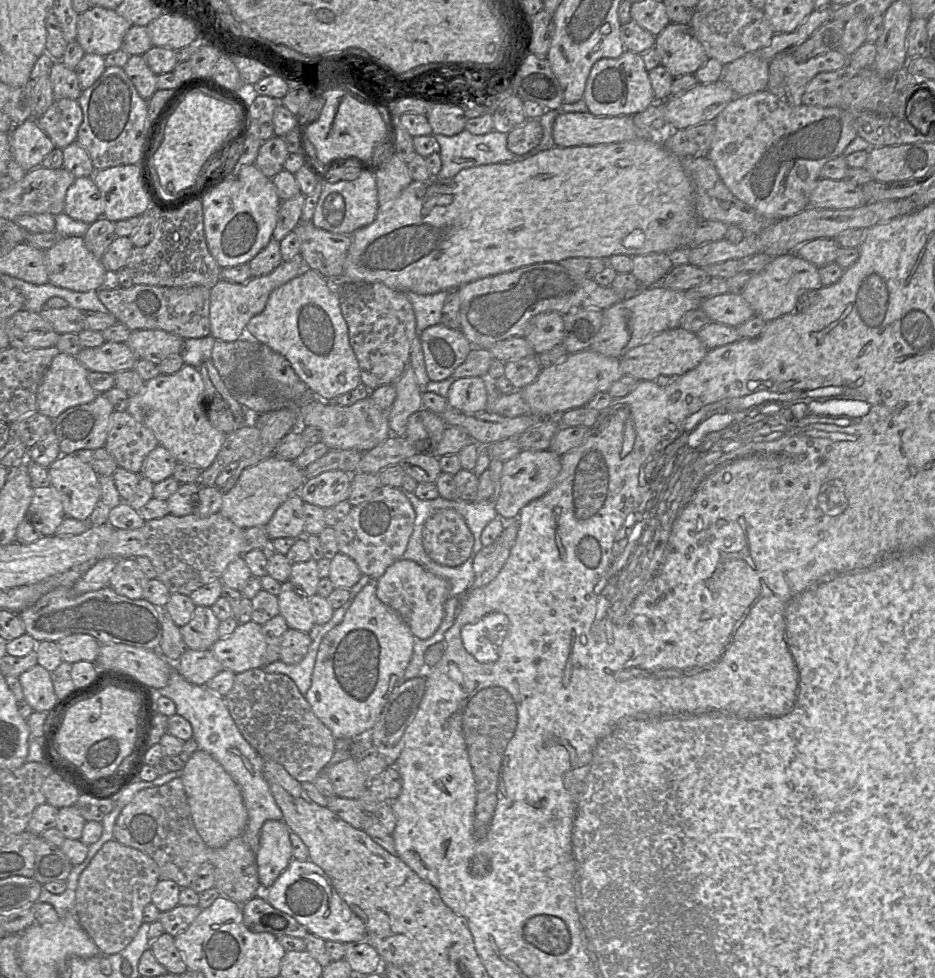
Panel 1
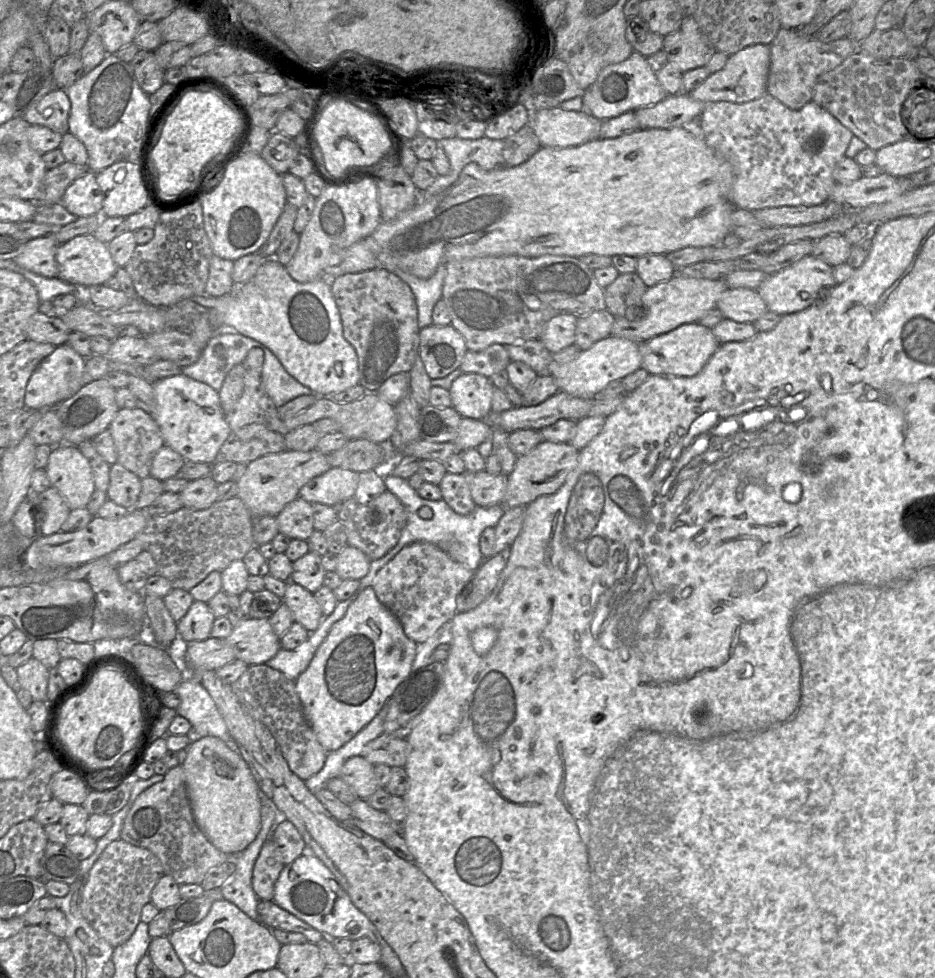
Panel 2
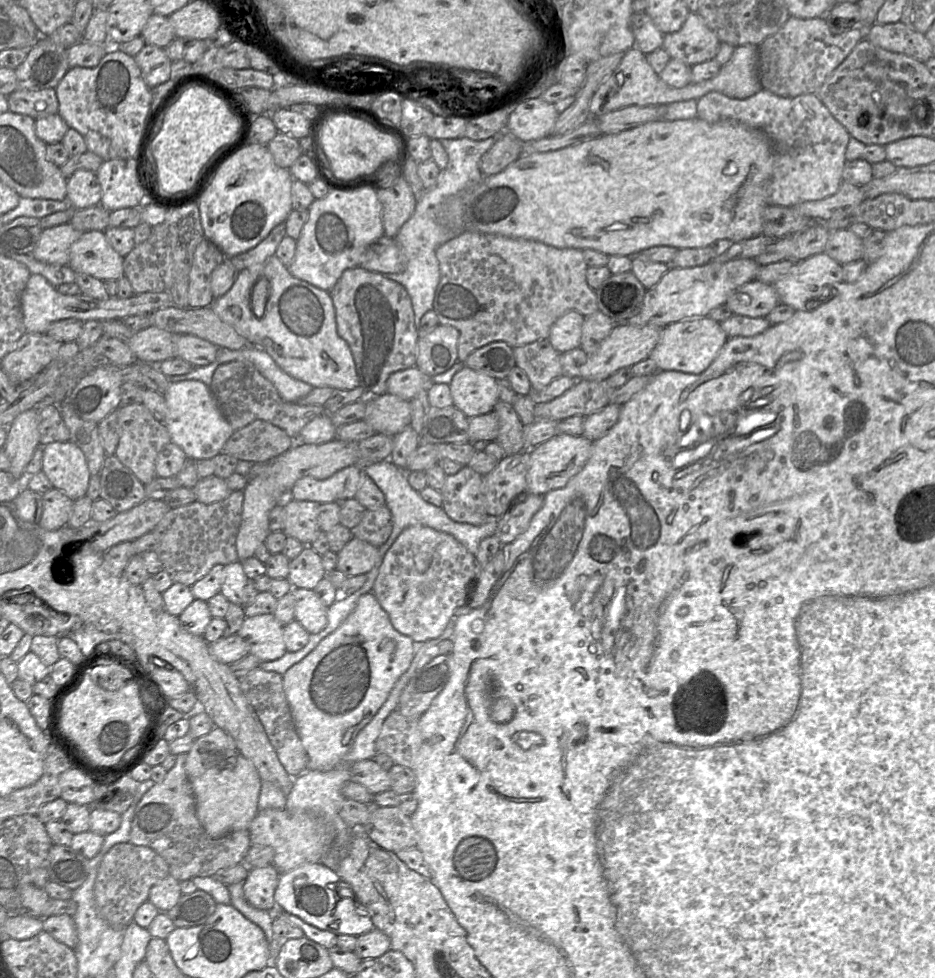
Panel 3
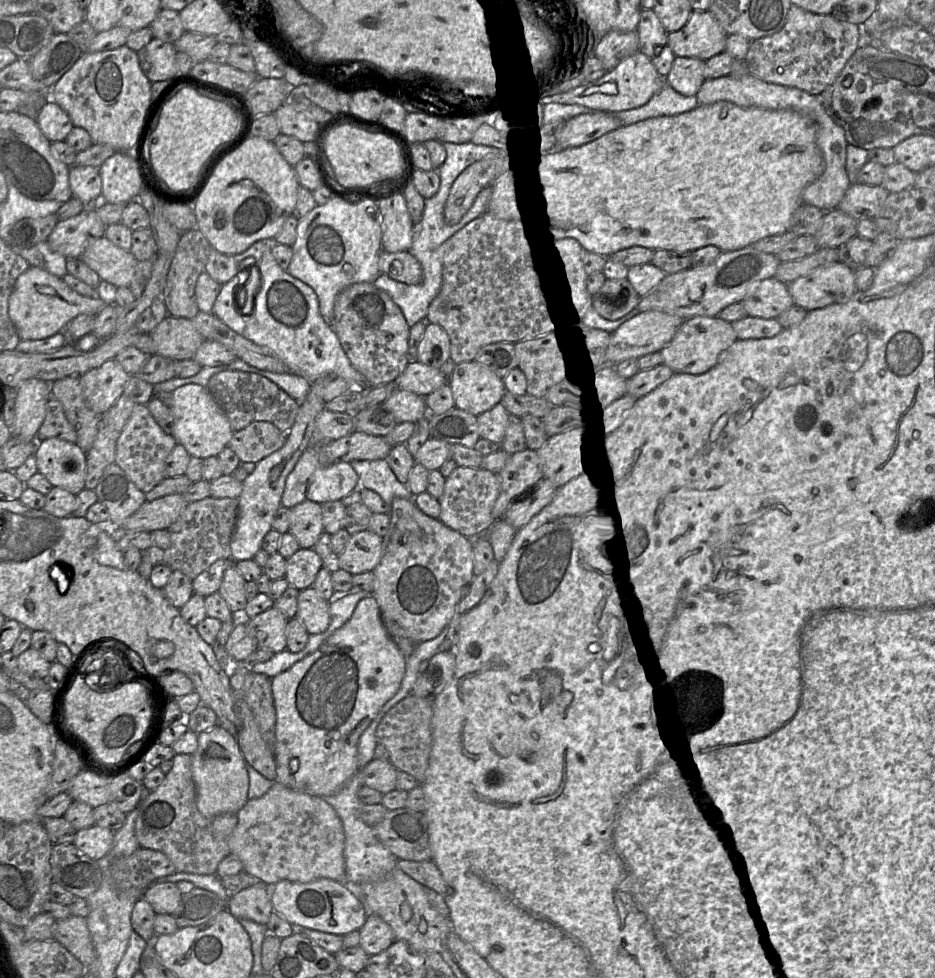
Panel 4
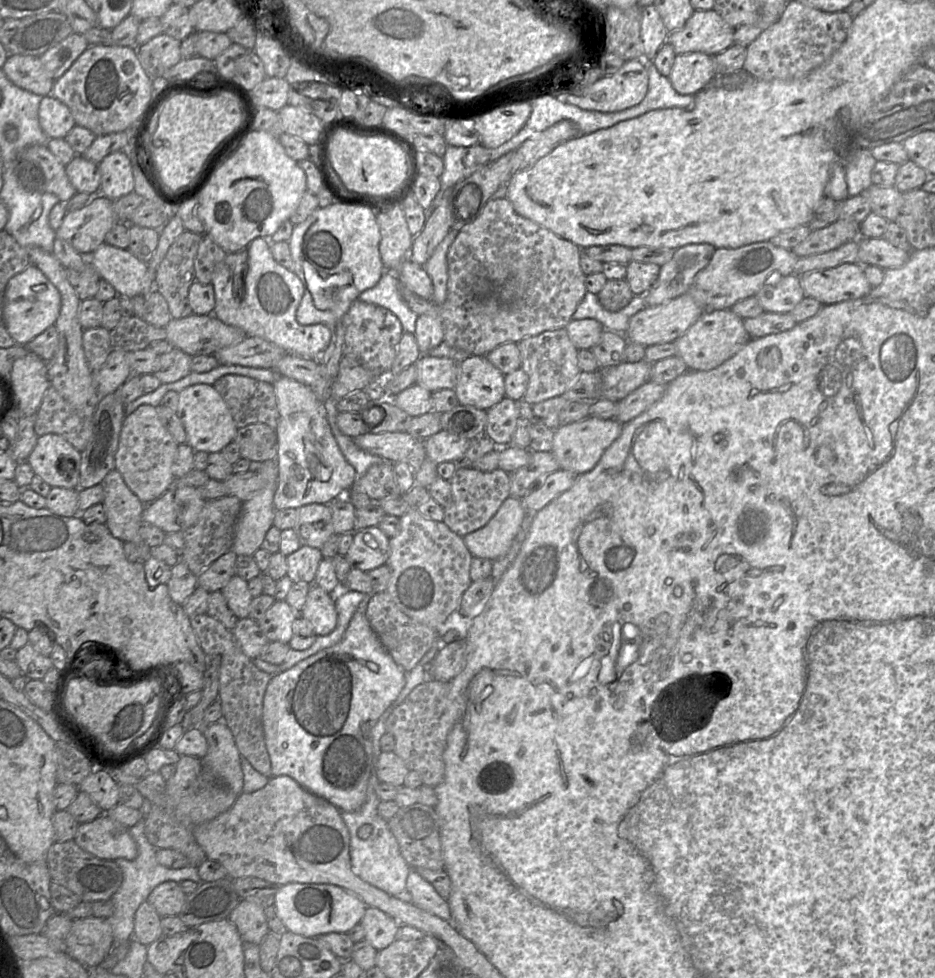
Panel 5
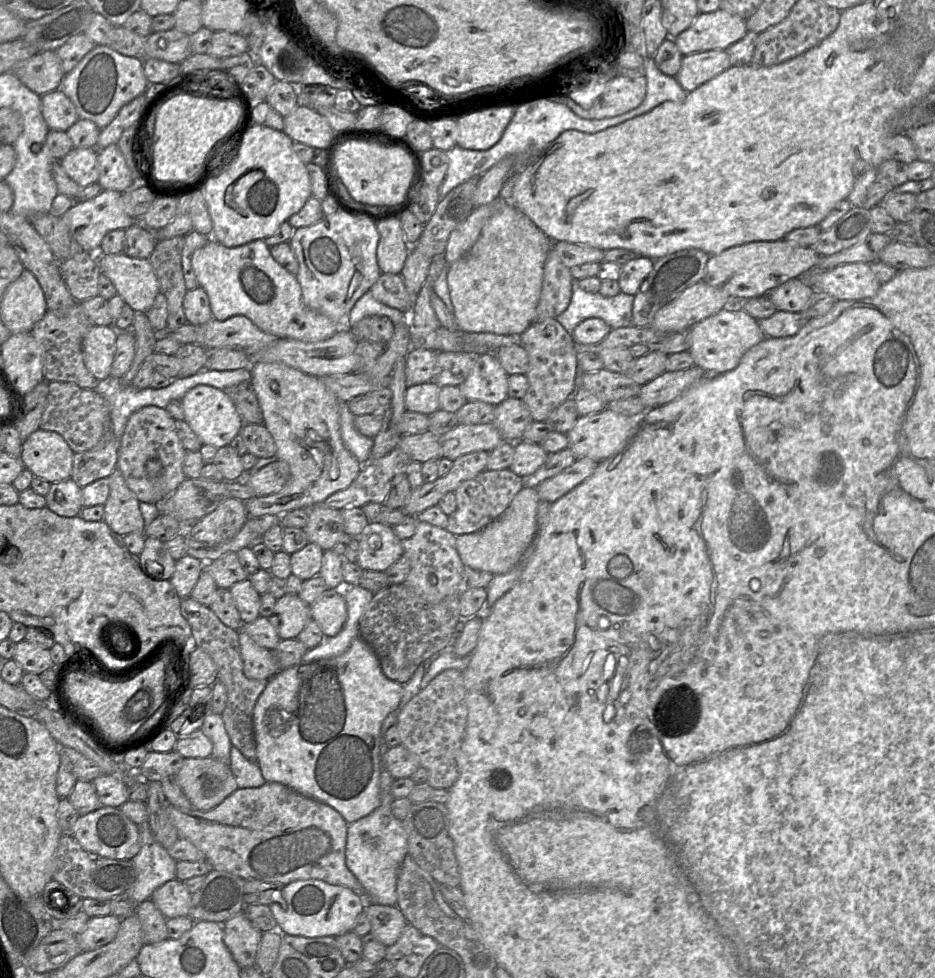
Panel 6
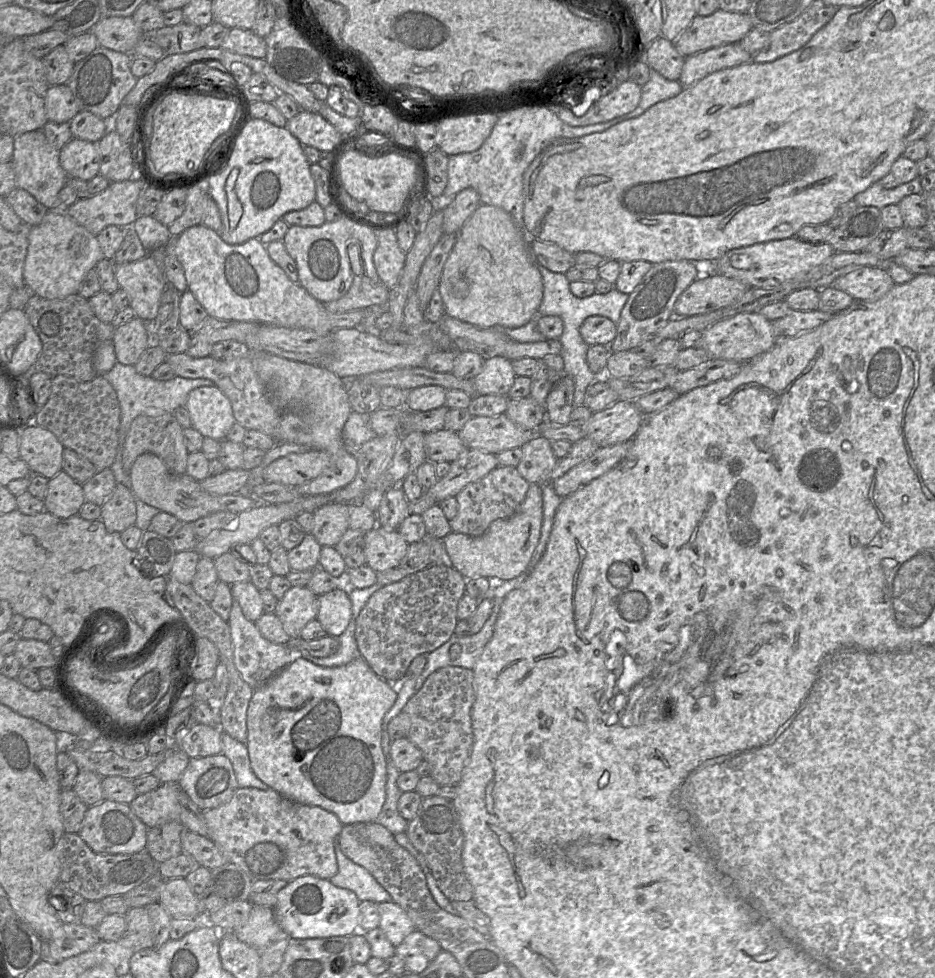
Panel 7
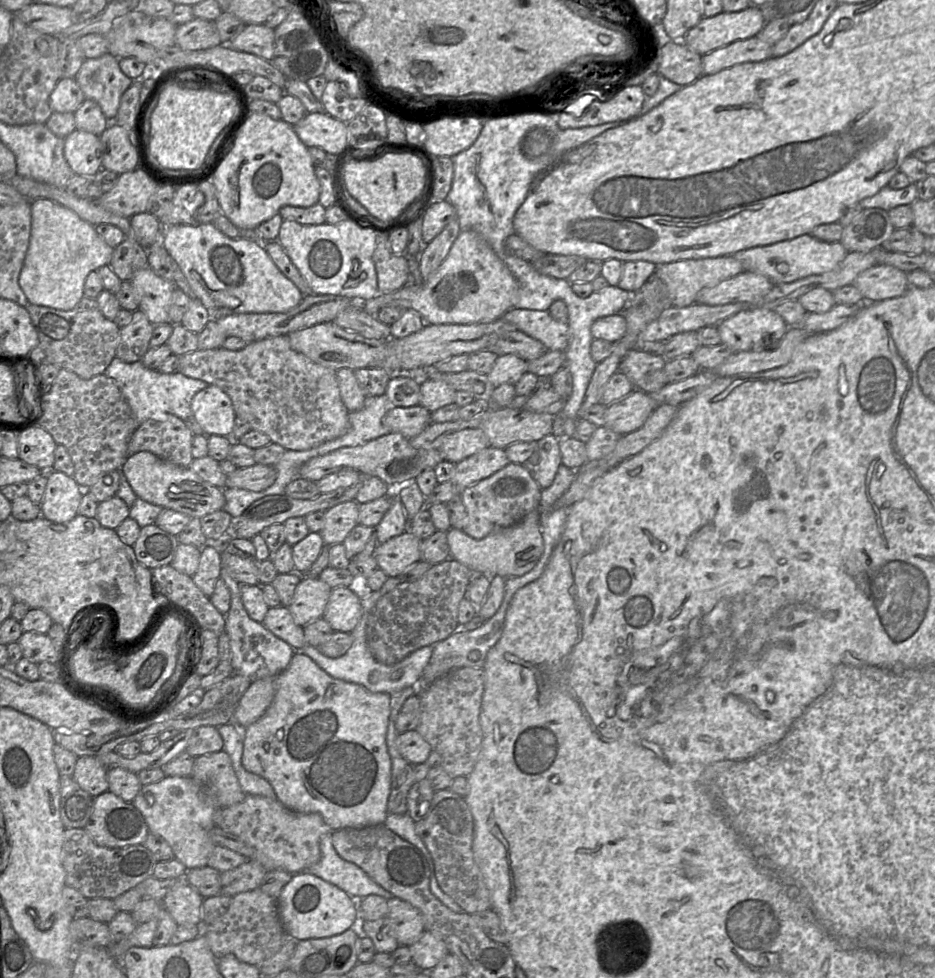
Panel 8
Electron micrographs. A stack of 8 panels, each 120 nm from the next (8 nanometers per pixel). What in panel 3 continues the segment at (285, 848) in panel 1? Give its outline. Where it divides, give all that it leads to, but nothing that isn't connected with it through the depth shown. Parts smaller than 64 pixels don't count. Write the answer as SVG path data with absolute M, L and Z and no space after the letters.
M273 865L249 868L249 874L243 882L246 900L257 909L275 911L274 894L279 878L280 873Z

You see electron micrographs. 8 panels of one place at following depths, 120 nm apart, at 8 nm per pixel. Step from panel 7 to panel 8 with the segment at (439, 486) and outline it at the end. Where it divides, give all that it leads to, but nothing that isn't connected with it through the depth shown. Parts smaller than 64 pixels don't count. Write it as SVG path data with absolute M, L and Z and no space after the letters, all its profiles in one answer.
M487 447L455 464L450 481L460 491L485 479L510 463L505 449Z

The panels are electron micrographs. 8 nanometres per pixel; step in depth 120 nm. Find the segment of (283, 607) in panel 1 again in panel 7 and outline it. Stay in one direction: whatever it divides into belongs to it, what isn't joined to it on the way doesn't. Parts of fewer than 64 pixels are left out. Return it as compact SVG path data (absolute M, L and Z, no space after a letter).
M342 585L318 599L317 620L327 635L338 638L347 628L352 617L350 588Z

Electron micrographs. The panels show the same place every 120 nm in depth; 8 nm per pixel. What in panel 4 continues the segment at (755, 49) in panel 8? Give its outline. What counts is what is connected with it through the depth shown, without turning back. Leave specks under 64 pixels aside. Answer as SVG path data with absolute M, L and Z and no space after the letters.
M677 56L665 77L666 83L682 95L696 95L705 81L704 70L704 60Z

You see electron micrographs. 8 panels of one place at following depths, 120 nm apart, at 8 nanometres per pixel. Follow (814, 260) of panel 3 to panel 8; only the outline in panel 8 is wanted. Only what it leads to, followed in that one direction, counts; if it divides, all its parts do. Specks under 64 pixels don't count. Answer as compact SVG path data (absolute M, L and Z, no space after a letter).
M876 264L864 270L851 284L862 294L863 303L899 297L910 288L906 272L885 264Z

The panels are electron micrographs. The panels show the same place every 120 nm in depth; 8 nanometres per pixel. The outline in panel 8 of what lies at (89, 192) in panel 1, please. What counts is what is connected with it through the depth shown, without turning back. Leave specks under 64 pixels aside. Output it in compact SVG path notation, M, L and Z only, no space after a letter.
M75 129L64 138L64 157L75 175L93 177L102 169L104 146L100 137Z

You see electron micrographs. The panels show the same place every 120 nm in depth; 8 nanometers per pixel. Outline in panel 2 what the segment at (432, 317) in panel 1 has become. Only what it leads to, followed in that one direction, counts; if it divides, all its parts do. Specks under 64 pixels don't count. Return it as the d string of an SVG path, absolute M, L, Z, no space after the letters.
M440 265L434 274L427 279L416 277L402 270L394 270L393 273L410 287L415 296L418 327L422 329L431 326L433 324L432 310L436 302L442 297L446 266Z

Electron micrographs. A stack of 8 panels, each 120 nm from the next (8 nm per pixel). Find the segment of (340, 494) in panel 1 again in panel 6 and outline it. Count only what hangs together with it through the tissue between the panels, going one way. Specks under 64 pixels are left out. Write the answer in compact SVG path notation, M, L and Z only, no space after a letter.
M257 362L252 363L250 367L251 372L251 386L257 396L259 405L263 414L263 424L271 433L275 445L277 447L276 456L278 460L285 461L290 467L290 478L284 488L278 493L267 495L267 496L256 496L248 501L244 501L246 505L246 509L248 511L249 517L262 517L262 516L282 516L288 511L294 509L311 509L316 504L324 501L326 498L331 496L332 494L344 490L350 486L350 484L356 479L358 474L360 473L363 465L357 460L357 458L345 447L340 430L340 401L337 397L326 387L322 379L305 374L304 372L297 370L295 368L286 366L280 363L271 363L271 362Z

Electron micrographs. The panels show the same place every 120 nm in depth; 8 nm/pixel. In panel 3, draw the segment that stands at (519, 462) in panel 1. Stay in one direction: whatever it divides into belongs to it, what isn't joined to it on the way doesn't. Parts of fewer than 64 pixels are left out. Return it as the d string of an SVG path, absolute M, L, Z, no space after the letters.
M557 434L527 450L526 494L545 496L552 490L564 487L584 467L591 455L592 446L593 442L583 435Z

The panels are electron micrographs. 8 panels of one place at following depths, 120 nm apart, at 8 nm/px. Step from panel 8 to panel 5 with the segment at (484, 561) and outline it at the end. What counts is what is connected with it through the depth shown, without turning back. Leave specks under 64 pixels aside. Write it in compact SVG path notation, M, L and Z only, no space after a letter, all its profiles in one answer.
M508 497L486 525L462 537L467 549L473 557L492 561L505 556L526 514L520 499Z

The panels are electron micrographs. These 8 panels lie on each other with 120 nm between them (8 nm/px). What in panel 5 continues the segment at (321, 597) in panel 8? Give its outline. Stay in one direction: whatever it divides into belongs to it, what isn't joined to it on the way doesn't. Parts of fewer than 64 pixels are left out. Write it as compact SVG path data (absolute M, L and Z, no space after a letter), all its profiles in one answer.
M275 600L264 616L256 620L270 642L289 644L293 635L293 622L299 617L285 600Z

